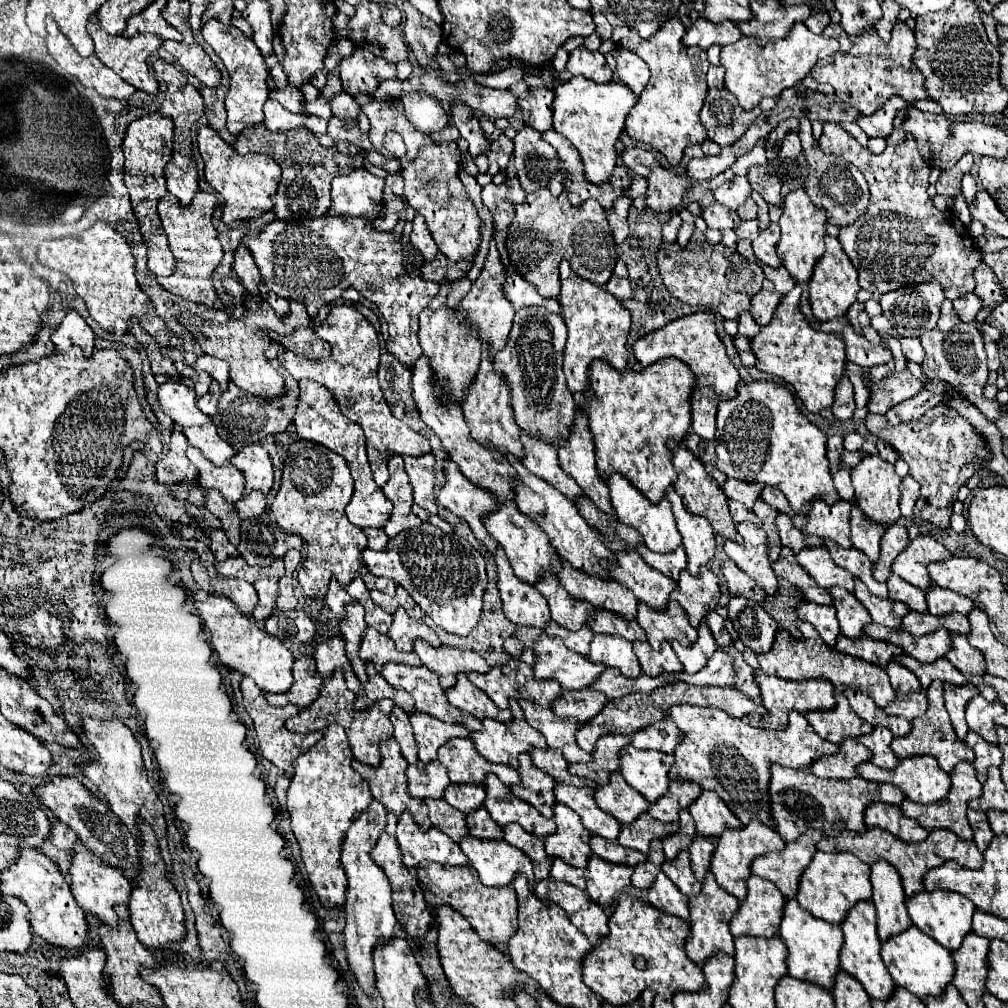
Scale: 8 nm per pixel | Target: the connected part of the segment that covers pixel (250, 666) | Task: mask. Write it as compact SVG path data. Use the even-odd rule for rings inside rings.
M210 594L204 602L196 602L196 612L212 634L210 642L222 664L238 670L242 676L250 676L264 692L286 692L292 686L292 652L280 640L276 640L276 636L270 636L266 630L258 628L254 620L242 614L230 598Z

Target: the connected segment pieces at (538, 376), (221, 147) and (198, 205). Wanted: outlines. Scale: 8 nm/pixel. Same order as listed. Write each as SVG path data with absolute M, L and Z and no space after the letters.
M526 306L516 312L508 342L494 356L496 368L508 376L508 384L512 386L512 406L518 426L528 434L542 436L542 440L554 440L554 444L562 436L568 436L572 414L576 414L576 400L562 372L564 344L566 322L562 314L552 314L540 306Z
M200 126L198 130L198 148L202 154L202 160L206 164L204 176L208 184L222 194L224 198L224 214L222 220L226 224L236 220L250 220L256 216L262 216L272 210L272 196L276 194L276 188L280 184L282 168L272 156L266 154L238 154L230 144L226 144L220 134L210 126Z
M198 192L190 206L180 206L180 202L172 194L166 194L158 204L158 214L160 214L162 226L168 234L168 244L176 256L176 262L178 262L176 272L170 278L160 280L160 284L166 290L174 292L176 296L204 304L208 308L220 306L220 296L214 290L212 274L220 266L222 256L224 256L222 244L218 240L218 232L212 224L212 216L214 216L216 206L218 206L216 196L208 194L208 192Z

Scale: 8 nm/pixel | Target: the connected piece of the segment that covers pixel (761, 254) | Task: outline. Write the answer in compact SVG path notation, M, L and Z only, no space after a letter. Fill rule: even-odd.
M770 224L766 230L760 232L760 236L752 242L752 248L754 248L754 254L756 258L762 262L762 264L768 264L768 266L774 266L778 268L780 266L780 258L776 256L776 244L780 240L780 226L778 224Z

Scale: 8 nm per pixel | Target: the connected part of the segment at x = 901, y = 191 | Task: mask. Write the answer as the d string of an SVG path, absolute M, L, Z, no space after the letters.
M826 122L818 146L824 154L842 156L850 164L854 164L864 174L870 186L872 196L868 210L852 226L842 226L838 234L844 252L848 254L854 268L858 270L860 288L870 292L878 290L880 294L884 294L900 286L938 280L950 302L962 298L964 294L974 292L974 270L982 262L982 254L974 246L974 240L970 238L966 226L958 220L958 216L952 210L938 210L932 204L932 198L926 192L930 186L930 164L920 156L916 148L916 140L912 136L906 136L906 140L898 146L886 146L882 154L872 154L868 148L860 146L846 130L842 130L832 122Z

